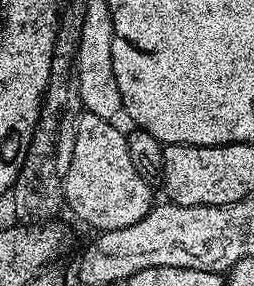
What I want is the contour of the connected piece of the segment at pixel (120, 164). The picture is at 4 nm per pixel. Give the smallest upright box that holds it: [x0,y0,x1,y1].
[65,111,155,232]

